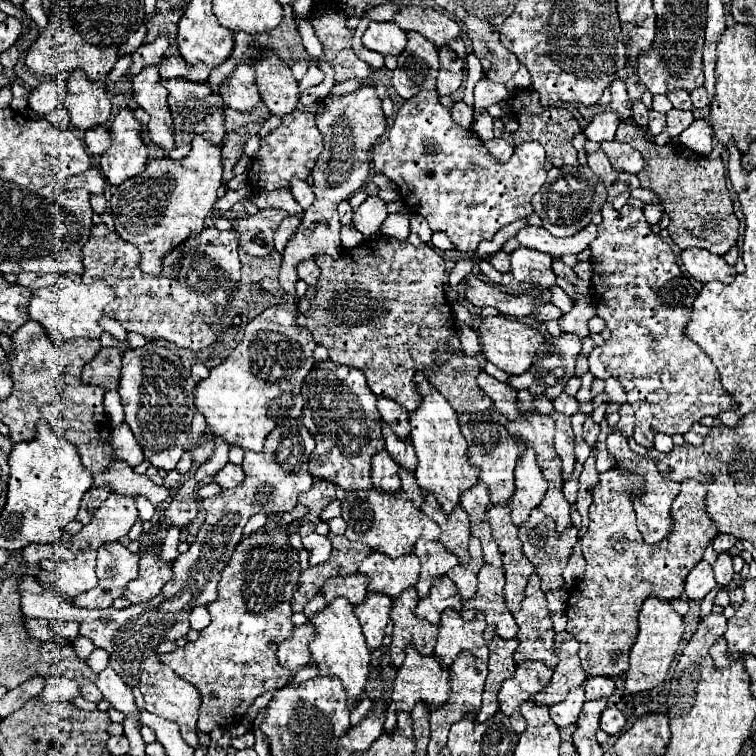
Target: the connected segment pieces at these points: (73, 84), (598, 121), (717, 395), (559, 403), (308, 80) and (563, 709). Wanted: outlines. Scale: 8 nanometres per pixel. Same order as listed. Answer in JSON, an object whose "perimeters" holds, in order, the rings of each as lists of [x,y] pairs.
{"perimeters":[[[[72,70],[66,78],[64,108],[70,112],[72,126],[88,130],[108,120],[112,102],[102,86],[90,82],[82,70]]],[[[608,110],[608,112],[602,112],[602,114],[594,116],[592,122],[588,124],[588,128],[584,130],[584,134],[586,134],[588,140],[594,140],[594,142],[614,140],[618,124],[620,124],[620,116],[612,110]]],[[[606,202],[600,210],[602,224],[598,224],[598,236],[590,244],[594,274],[590,280],[592,302],[596,304],[598,316],[606,322],[612,336],[602,346],[602,362],[612,378],[624,388],[628,402],[634,406],[636,428],[634,440],[644,448],[654,448],[654,436],[658,432],[666,434],[686,434],[688,428],[700,422],[704,416],[718,416],[724,410],[736,410],[732,396],[728,396],[720,384],[718,370],[702,348],[686,336],[686,324],[692,318],[692,306],[698,296],[690,280],[680,272],[674,252],[664,242],[662,236],[652,232],[652,226],[644,218],[644,212],[634,206],[624,206],[614,210]]],[[[562,392],[558,398],[554,398],[552,404],[554,404],[554,410],[556,410],[556,412],[562,412],[562,414],[566,414],[566,416],[576,414],[576,412],[578,412],[578,406],[580,406],[578,400],[572,398],[572,396],[568,396],[566,392]]],[[[313,60],[311,65],[308,67],[307,73],[301,81],[298,82],[300,93],[307,88],[320,84],[324,79],[324,73],[318,69],[318,62]]],[[[574,688],[570,690],[570,694],[566,696],[566,700],[554,704],[550,708],[550,716],[552,720],[562,728],[562,726],[572,726],[578,720],[578,714],[582,710],[582,704],[586,702],[584,698],[584,688]]]]}

